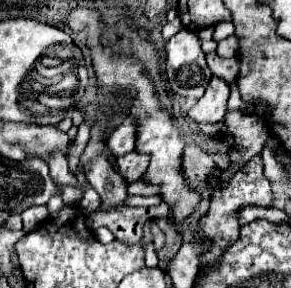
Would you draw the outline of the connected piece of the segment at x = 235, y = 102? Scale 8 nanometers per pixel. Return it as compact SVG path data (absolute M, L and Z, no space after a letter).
M236 81L229 83L230 97L228 100L228 111L245 110L250 114L255 113L255 106L250 103L246 103L241 99Z

